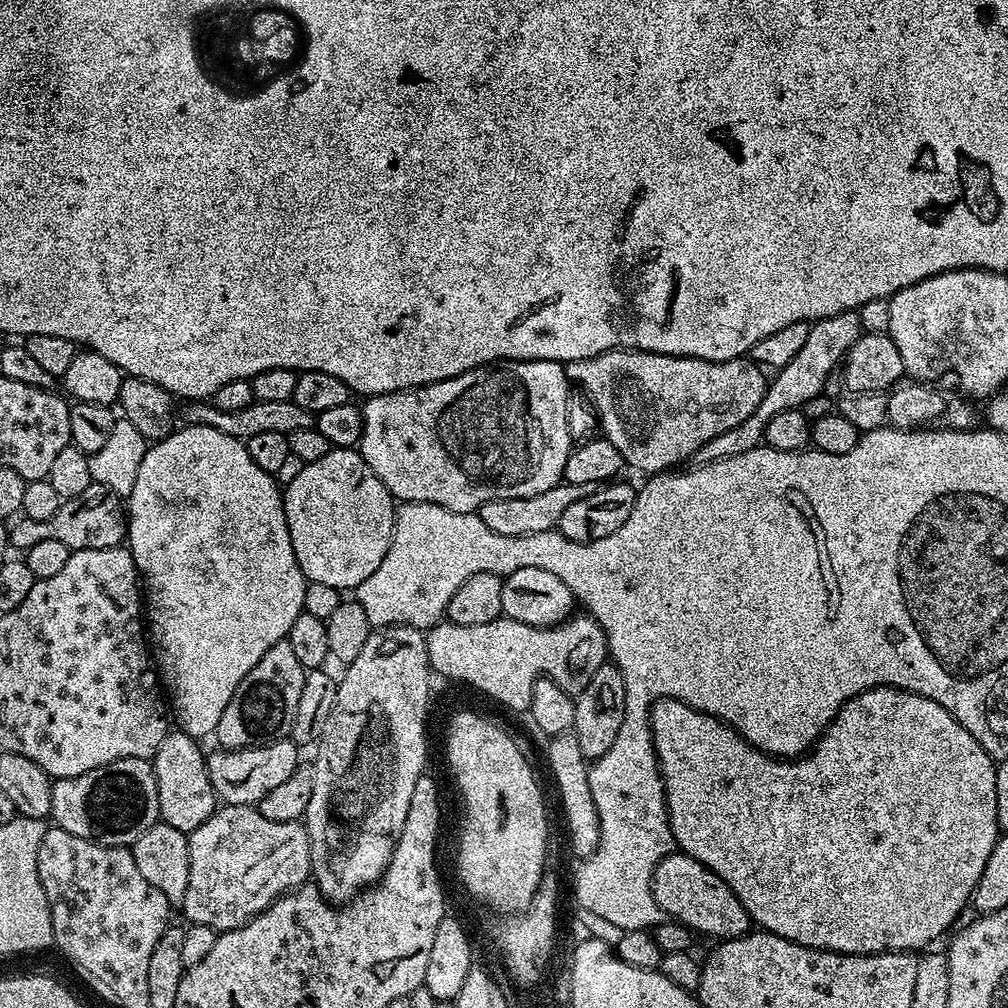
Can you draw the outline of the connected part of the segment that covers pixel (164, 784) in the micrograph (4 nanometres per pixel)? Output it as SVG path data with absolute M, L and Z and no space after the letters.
M172 730L151 759L158 786L160 820L186 834L202 826L202 822L206 822L206 818L210 818L218 807L218 797L208 777L205 753L200 753L196 744L199 743L185 732Z

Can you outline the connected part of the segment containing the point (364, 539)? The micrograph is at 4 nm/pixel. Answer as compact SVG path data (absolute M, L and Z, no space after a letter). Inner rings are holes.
M329 447L322 458L305 464L302 474L287 484L282 495L294 558L298 558L305 580L355 590L382 566L398 508L392 491L356 448Z

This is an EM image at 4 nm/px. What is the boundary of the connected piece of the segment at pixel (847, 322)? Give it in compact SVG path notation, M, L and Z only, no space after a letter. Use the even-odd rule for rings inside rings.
M859 311L843 312L825 320L815 321L809 327L802 350L798 350L798 354L794 354L794 358L790 358L790 362L786 362L786 366L779 368L771 377L762 402L758 402L758 410L754 410L754 414L750 414L746 422L734 426L734 430L726 430L726 434L718 438L710 438L706 446L696 451L695 463L708 464L711 460L730 458L734 454L746 454L746 450L761 447L765 443L764 435L770 422L786 410L803 409L804 404L810 403L827 386L832 371L835 368L837 371L841 367L844 357L848 355L854 342L860 340L861 335Z

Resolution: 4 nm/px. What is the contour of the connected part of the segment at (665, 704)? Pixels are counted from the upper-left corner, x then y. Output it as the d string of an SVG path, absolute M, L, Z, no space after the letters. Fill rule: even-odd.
M879 686L867 688L864 692L859 692L852 700L847 700L840 711L836 713L831 724L824 729L819 739L812 744L807 754L800 754L795 758L773 758L769 753L761 751L756 744L752 743L732 725L725 723L719 716L712 716L709 712L700 712L697 708L692 708L686 702L675 700L669 696L653 699L648 713L648 730L651 733L652 751L655 753L656 762L660 769L660 778L664 784L664 805L668 811L668 824L672 828L672 838L675 847L684 852L690 858L694 858L703 868L718 874L726 886L730 886L732 893L742 902L742 906L748 911L749 921L753 925L759 926L765 932L772 932L776 936L781 936L787 940L792 940L796 944L801 944L807 948L823 948L826 952L844 952L847 956L869 956L871 952L896 952L899 950L924 950L929 947L931 940L936 940L944 931L948 924L952 923L956 915L959 914L966 901L972 896L972 891L976 889L982 872L986 870L986 862L994 850L1001 828L998 826L998 794L996 793L996 765L997 761L978 743L974 734L966 730L954 719L945 708L938 702L934 702L925 696L919 696L917 692L907 692L905 688L893 688L891 686Z

